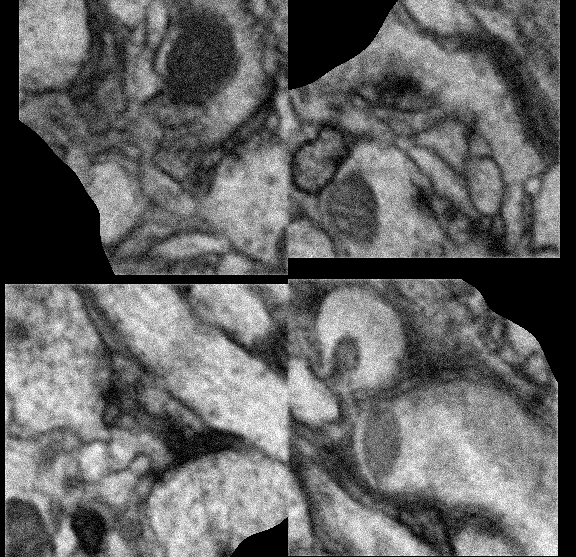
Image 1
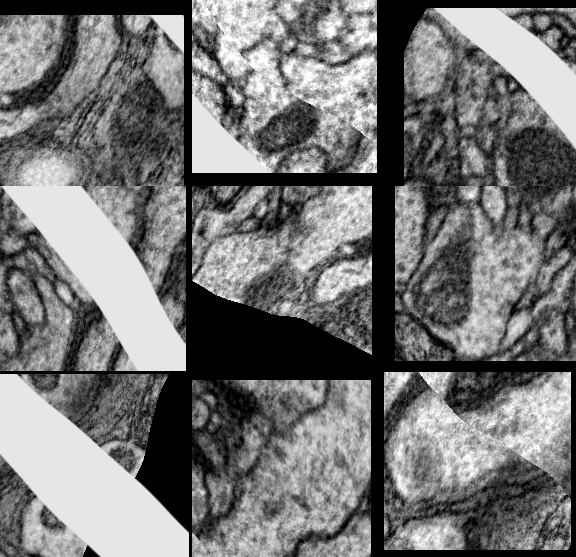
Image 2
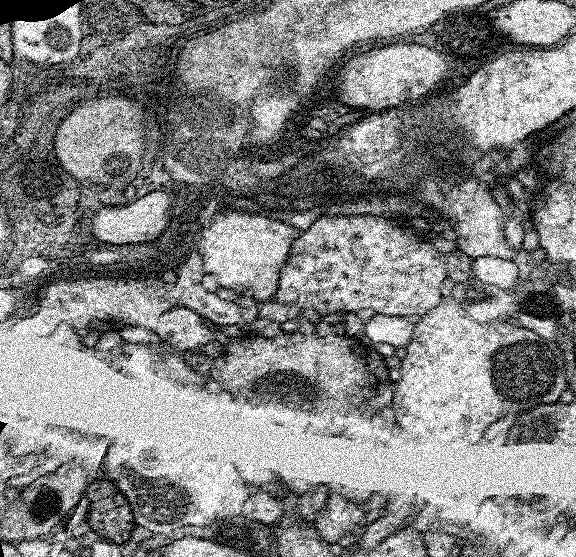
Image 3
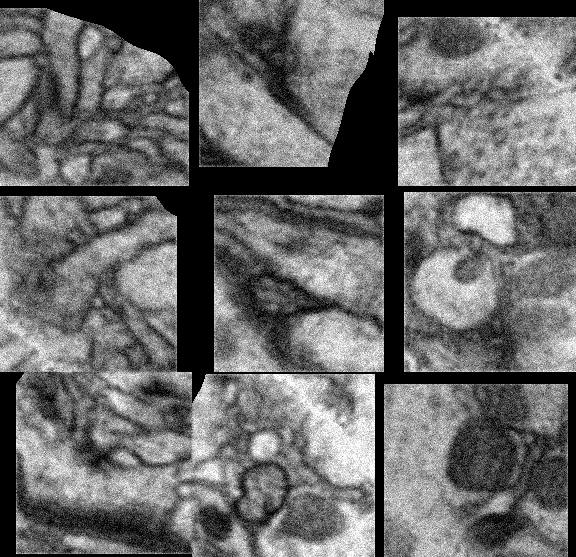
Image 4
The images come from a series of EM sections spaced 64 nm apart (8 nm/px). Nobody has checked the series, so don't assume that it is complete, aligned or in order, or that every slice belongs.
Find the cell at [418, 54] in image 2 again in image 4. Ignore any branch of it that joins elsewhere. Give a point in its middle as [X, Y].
[165, 284]

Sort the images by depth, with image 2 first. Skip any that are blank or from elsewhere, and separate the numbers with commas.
2, 1, 4, 3

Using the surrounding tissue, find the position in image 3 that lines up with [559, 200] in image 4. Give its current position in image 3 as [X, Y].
[232, 196]

